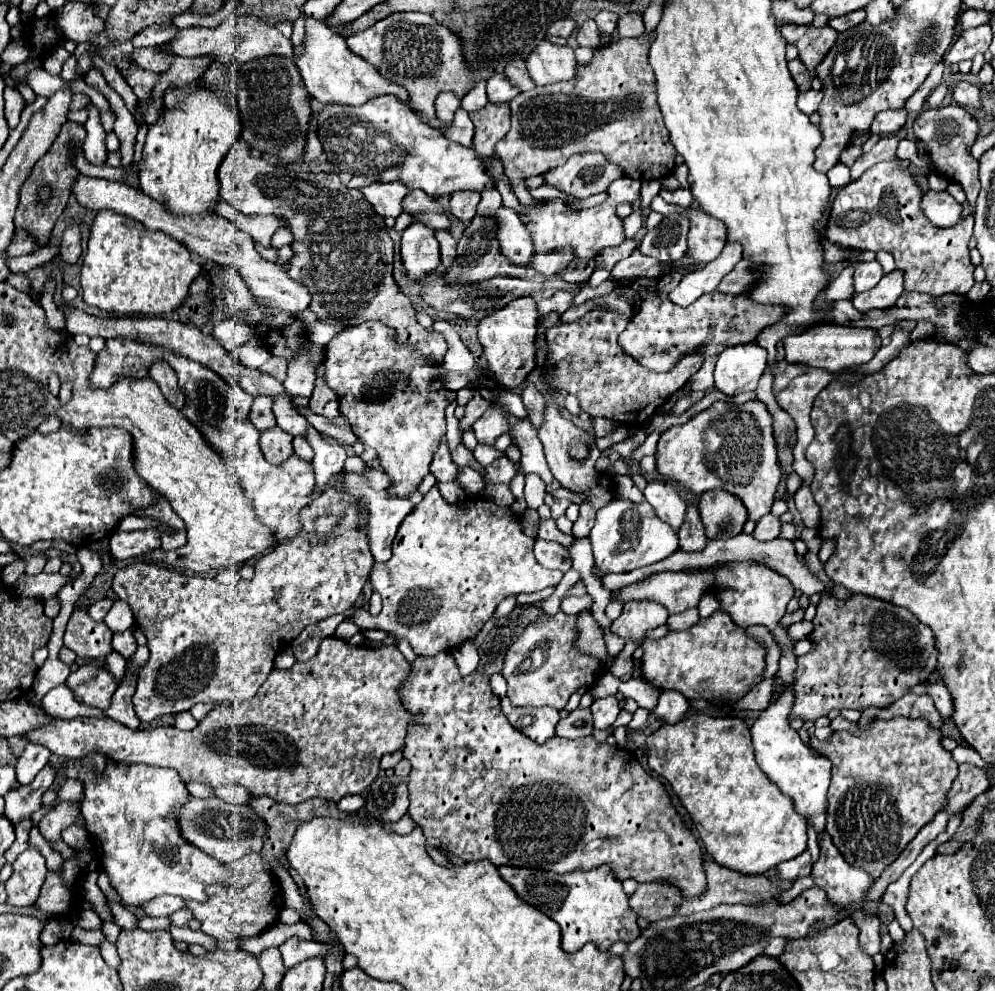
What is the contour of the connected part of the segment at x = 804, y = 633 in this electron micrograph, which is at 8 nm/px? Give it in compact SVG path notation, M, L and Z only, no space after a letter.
M801 621L788 627L788 634L791 638L800 641L807 638L813 629L812 621Z

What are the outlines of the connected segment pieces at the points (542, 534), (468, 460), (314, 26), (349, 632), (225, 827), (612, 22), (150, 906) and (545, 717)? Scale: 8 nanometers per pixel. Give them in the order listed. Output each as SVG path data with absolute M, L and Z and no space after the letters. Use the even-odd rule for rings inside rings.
M542 520L542 522L540 522L538 538L554 540L554 542L558 540L558 542L562 542L562 546L564 546L564 548L570 548L570 546L572 546L572 542L574 542L574 536L566 536L566 534L562 534L562 532L556 528L554 520Z
M463 444L459 445L451 452L451 457L457 466L462 467L467 465L475 470L478 470L480 474L484 474L484 468L482 468L482 465L476 461L473 453L469 451Z
M306 18L306 42L304 42L304 54L298 58L298 70L304 78L308 94L322 104L332 102L332 104L356 106L364 104L370 98L392 94L400 102L412 108L408 92L402 86L388 82L388 78L384 78L384 74L380 74L372 64L368 64L362 58L356 58L356 54L352 54L346 48L344 38L316 18Z
M344 620L338 630L336 630L336 638L342 638L342 640L350 640L356 632L360 632L360 628L352 622L352 620Z
M190 796L188 802L178 812L180 832L184 832L184 838L192 842L198 850L204 850L212 854L218 862L234 862L240 860L248 852L260 852L264 846L266 836L266 824L260 820L252 808L246 806L234 806L220 798L194 798Z
M602 10L602 12L598 12L598 14L594 16L594 20L596 20L600 32L604 32L604 34L612 34L612 32L616 30L618 14L614 14L614 12L604 12L604 10Z
M160 896L142 906L146 916L170 916L178 908L184 908L184 900L180 900L178 896Z
M502 698L502 712L508 716L510 724L518 728L522 734L542 744L550 736L554 736L554 728L560 720L560 710L552 706L542 708L514 708L508 698Z

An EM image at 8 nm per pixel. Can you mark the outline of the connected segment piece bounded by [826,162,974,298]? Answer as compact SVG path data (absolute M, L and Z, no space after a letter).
M880 162L838 192L828 218L826 236L842 248L890 252L896 260L896 268L904 272L906 290L936 298L944 294L966 294L974 286L974 264L968 254L974 218L960 220L952 228L932 226L920 210L922 194L910 168L894 168L892 162Z

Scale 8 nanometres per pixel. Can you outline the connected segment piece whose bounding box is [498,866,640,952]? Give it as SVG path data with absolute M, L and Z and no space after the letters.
M502 866L498 870L500 870L500 876L516 890L516 894L522 900L536 906L538 910L542 910L546 916L550 916L554 922L560 924L560 930L562 930L560 946L562 946L564 952L576 952L586 942L594 942L596 948L608 950L614 942L618 942L618 940L632 942L640 934L640 928L636 924L638 916L632 912L632 908L628 904L628 896L622 890L622 882L612 874L612 870L608 866L598 866L598 868L592 868L592 870L574 870L574 872L562 874L562 876L546 872L546 870L532 870L532 868Z

